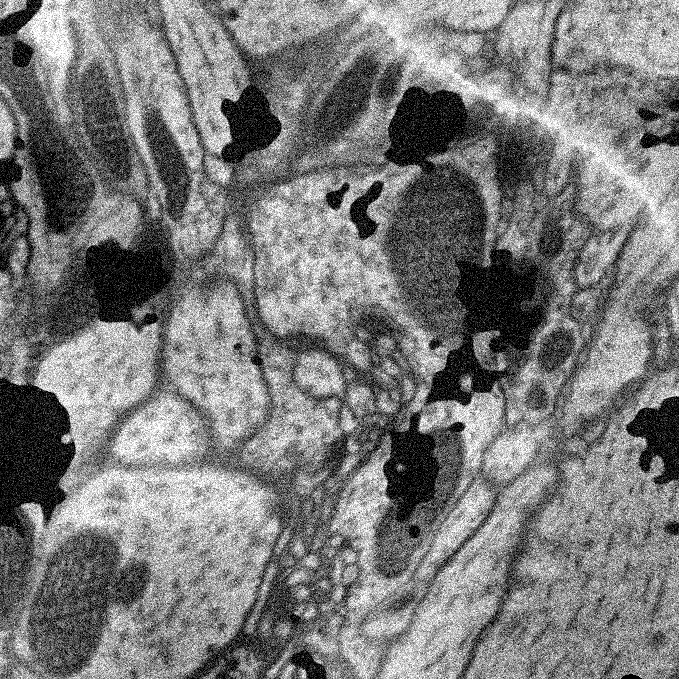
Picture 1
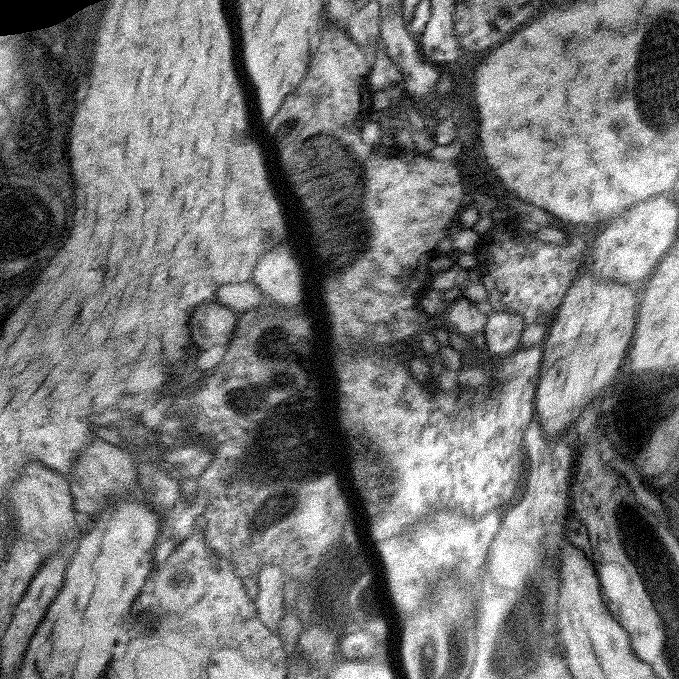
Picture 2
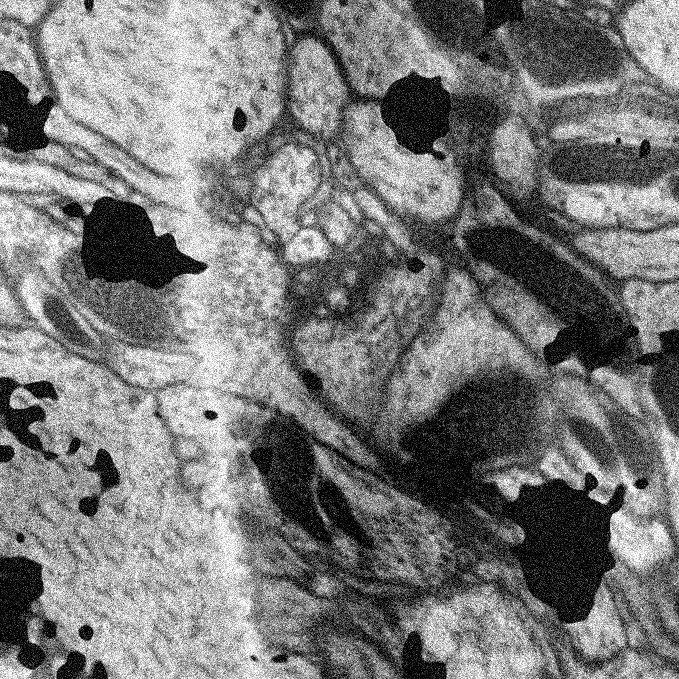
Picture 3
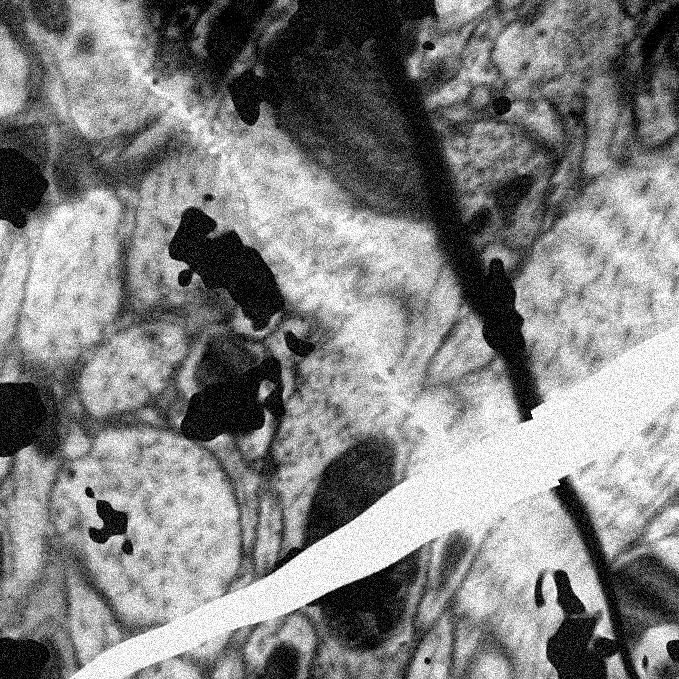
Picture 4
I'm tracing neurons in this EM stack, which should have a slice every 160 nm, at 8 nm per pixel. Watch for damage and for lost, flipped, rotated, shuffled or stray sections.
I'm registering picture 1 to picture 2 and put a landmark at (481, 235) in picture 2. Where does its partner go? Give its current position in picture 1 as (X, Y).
(332, 454)

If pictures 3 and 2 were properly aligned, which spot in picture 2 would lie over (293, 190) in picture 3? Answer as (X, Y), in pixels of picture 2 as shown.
(524, 288)

